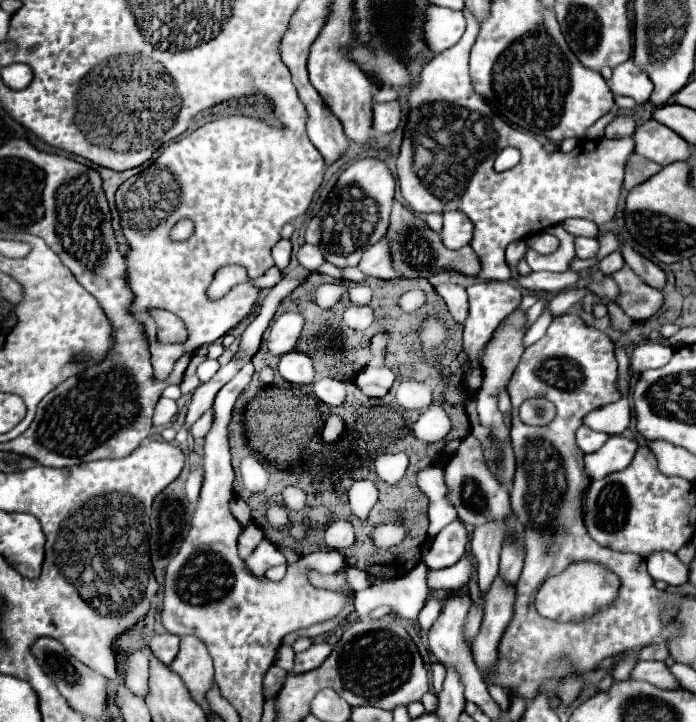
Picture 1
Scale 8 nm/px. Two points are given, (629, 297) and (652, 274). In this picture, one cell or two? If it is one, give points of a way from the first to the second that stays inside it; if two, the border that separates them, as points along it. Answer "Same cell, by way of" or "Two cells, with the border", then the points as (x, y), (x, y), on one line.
Two cells, with the border (625, 264), (628, 264), (630, 269), (640, 279), (644, 280), (644, 283), (663, 291)

